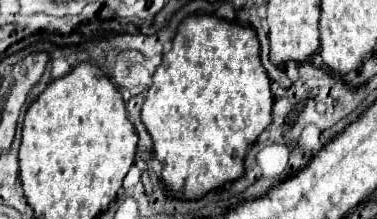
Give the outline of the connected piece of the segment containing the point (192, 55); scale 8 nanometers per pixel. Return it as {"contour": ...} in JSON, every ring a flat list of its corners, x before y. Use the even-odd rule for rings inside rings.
{"contour":[[187,16,179,26,171,52,163,56,161,66,155,70,153,84,141,108,141,122,151,134,167,194,177,200,197,200,239,180,245,174,243,162,247,150,271,124,271,108,271,80,261,66,255,30,215,16]]}

